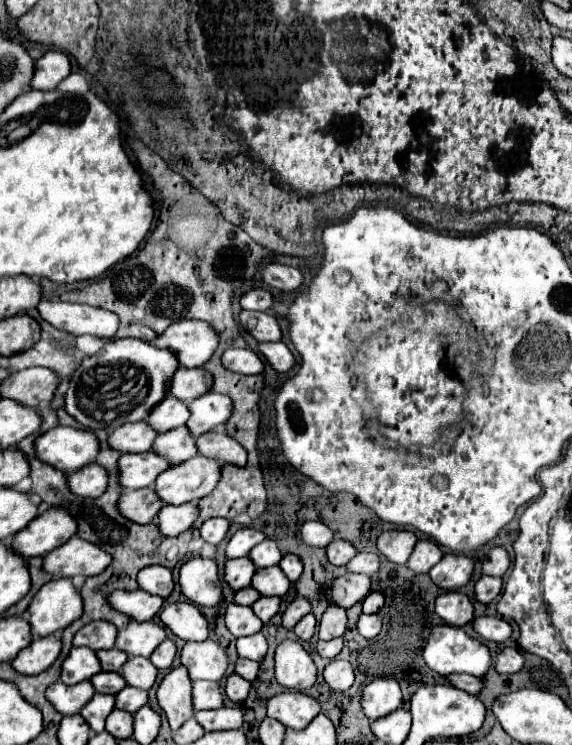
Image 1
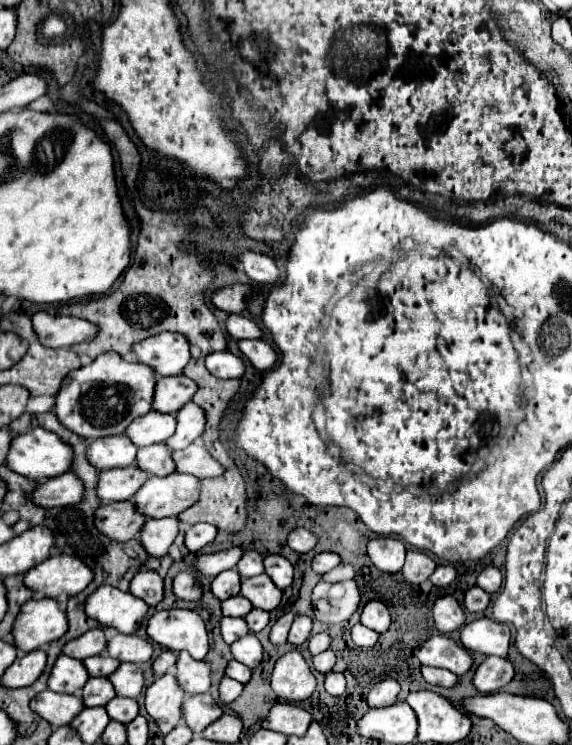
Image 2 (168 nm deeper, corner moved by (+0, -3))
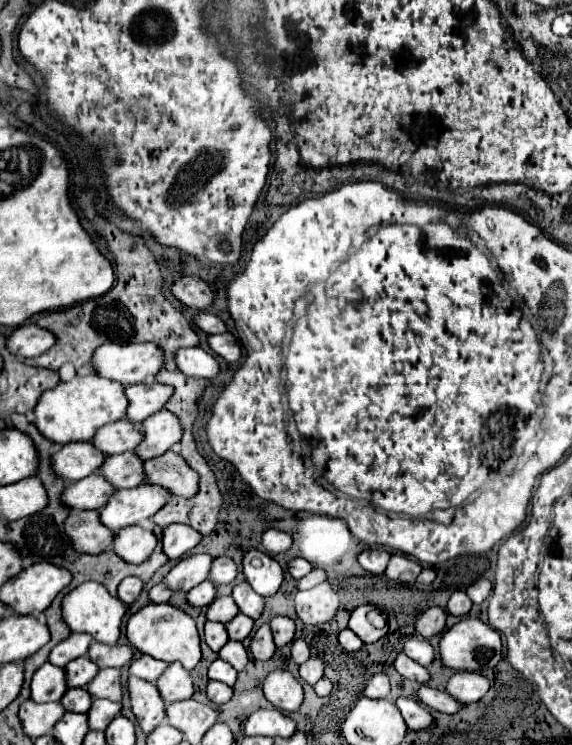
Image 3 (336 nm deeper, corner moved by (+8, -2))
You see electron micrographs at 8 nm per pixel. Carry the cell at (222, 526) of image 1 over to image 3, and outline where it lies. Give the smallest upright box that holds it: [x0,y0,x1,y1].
[162,525,202,559]

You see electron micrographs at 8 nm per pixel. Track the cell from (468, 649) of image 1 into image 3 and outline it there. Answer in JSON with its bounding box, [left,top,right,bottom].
[404,637,434,667]

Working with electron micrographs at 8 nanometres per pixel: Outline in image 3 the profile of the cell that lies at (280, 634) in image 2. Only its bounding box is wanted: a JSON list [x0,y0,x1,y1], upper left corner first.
[250,625,276,661]

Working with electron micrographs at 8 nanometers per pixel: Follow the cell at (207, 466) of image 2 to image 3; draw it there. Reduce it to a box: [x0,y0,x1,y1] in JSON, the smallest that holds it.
[144,451,198,499]

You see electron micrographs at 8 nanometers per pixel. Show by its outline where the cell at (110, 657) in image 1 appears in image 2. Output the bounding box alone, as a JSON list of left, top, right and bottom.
[84,654,120,676]

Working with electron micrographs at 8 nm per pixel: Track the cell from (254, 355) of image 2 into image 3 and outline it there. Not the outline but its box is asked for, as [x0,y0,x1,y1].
[208,333,240,363]

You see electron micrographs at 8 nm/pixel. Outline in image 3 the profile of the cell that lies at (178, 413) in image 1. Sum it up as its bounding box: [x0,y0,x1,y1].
[92,419,140,455]

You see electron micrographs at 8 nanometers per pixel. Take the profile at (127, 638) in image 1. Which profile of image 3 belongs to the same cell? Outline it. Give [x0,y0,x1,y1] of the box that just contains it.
[88,641,132,669]

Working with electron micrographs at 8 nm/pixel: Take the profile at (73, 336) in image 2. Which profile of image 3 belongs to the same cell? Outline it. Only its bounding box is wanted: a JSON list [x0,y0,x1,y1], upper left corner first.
[6,325,54,357]

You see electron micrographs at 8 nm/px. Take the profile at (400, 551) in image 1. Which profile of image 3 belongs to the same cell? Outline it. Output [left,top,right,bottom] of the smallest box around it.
[358,549,390,575]

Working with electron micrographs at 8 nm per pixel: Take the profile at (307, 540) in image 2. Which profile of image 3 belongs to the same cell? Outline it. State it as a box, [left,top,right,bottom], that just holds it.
[262,529,292,555]

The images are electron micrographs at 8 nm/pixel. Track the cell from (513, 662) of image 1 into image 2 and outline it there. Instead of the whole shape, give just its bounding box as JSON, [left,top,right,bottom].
[474,656,514,694]

